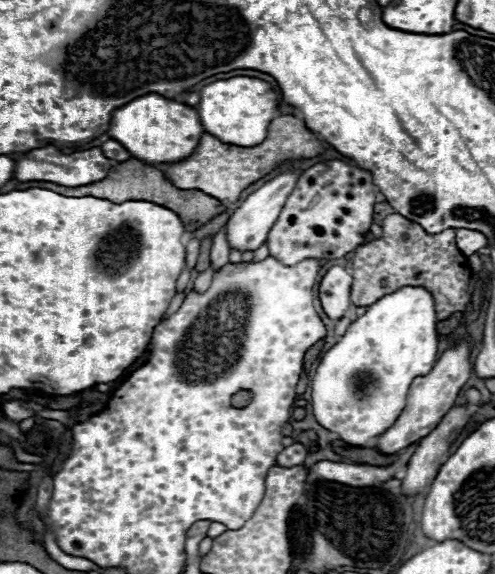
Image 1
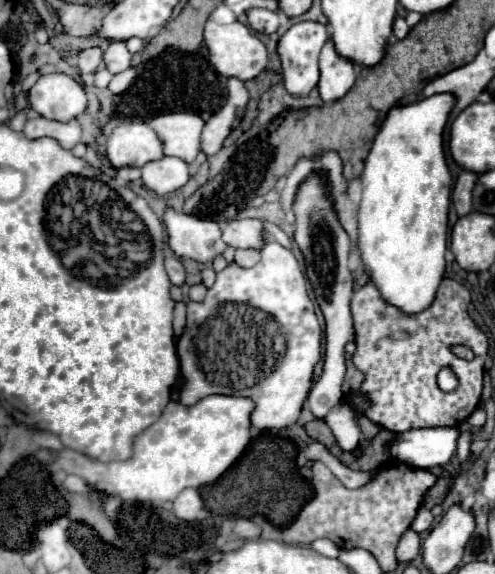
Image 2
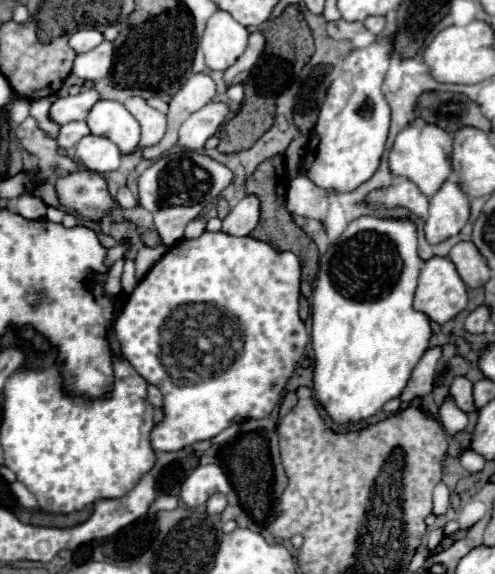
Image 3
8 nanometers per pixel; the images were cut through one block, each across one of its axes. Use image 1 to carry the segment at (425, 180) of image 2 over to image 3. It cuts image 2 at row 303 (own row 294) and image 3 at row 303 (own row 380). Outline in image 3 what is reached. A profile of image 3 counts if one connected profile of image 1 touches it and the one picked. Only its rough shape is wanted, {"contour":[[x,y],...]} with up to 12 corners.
{"contour":[[360,216],[320,258],[314,400],[356,424],[428,348],[410,220]]}

